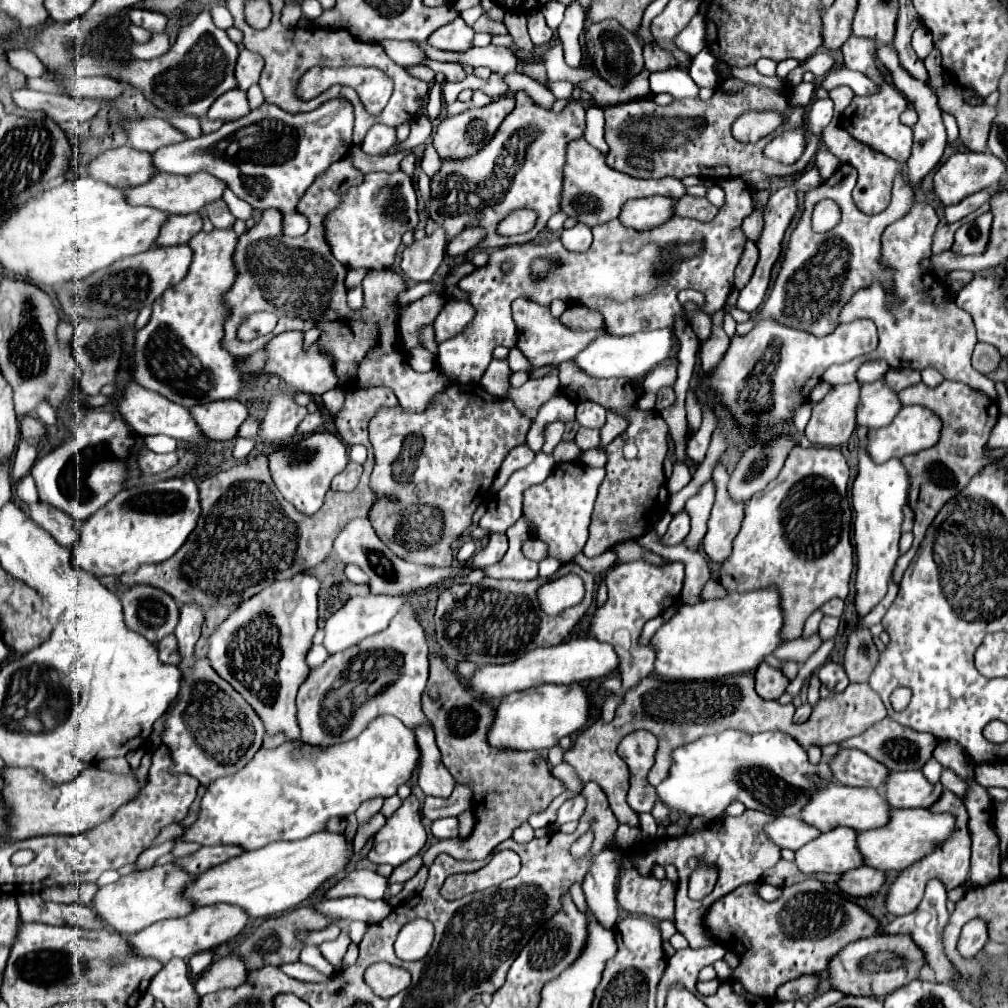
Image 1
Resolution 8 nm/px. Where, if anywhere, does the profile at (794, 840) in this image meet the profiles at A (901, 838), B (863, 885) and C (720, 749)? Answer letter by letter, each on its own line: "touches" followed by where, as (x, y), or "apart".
A: apart
B: apart
C: touches (784, 815)

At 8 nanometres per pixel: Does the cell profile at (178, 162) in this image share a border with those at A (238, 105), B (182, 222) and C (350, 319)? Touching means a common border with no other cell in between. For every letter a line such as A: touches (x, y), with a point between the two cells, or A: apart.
A: touches (237, 118)
B: apart
C: touches (320, 175)

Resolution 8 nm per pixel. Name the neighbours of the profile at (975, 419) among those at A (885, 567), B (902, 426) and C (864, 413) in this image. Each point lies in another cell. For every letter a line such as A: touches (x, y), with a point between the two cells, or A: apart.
A: touches (908, 480)
B: touches (939, 432)
C: touches (899, 398)

